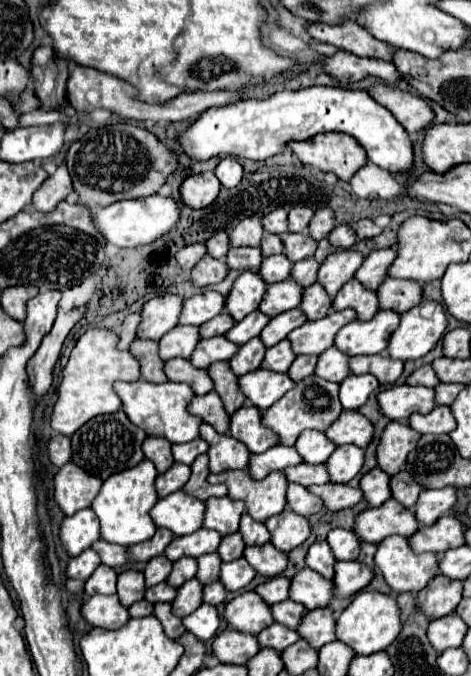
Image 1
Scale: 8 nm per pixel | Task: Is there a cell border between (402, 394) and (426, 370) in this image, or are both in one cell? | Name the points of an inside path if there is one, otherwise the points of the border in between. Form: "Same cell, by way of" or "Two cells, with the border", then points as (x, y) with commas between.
Two cells, with the border (407, 383), (409, 385), (414, 386), (424, 385), (425, 387), (435, 388)

